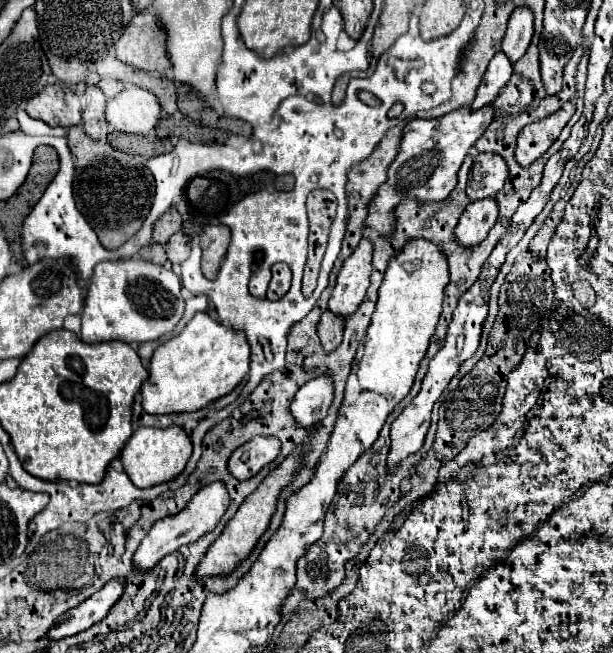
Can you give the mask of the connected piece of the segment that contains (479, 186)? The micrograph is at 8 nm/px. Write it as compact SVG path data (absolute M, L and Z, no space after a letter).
M493 152L477 154L473 170L475 170L475 174L467 186L467 194L471 200L495 196L503 188L503 184L507 182L507 176L509 176L509 168L507 168L503 156L493 154Z

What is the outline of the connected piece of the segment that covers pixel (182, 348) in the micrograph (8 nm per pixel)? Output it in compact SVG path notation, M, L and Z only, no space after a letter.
M199 312L183 332L161 344L151 358L149 378L141 386L147 414L197 412L229 394L249 372L249 342L239 330L231 330L209 314Z

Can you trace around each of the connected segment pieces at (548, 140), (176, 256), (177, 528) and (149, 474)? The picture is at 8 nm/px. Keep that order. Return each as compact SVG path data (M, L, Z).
M567 102L559 112L553 112L543 120L527 124L517 136L517 150L515 150L517 162L521 166L529 166L543 152L547 152L573 114L575 114L575 104Z
M183 232L173 234L169 238L165 250L167 250L167 258L169 258L171 264L181 264L183 260L187 260L187 256L191 252L191 248L189 248L189 236L185 236Z
M213 482L213 484L203 486L203 488L187 502L187 506L185 506L179 514L159 520L159 522L149 530L149 534L143 538L139 550L135 552L135 560L133 560L135 566L141 568L141 570L153 568L165 554L171 554L171 552L175 552L179 546L189 544L189 542L193 542L193 540L201 538L203 534L211 532L211 530L219 524L219 520L221 520L221 516L227 512L227 508L229 508L229 492L227 492L227 488L225 488L223 482Z
M173 424L169 428L137 428L121 450L121 462L135 486L149 488L155 484L171 482L175 476L179 476L189 462L191 452L191 440L181 426Z

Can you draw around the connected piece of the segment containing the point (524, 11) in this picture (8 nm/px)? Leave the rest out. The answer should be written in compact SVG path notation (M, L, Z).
M527 6L515 8L509 18L501 50L507 54L511 62L517 62L527 52L531 38L533 38L533 12Z

